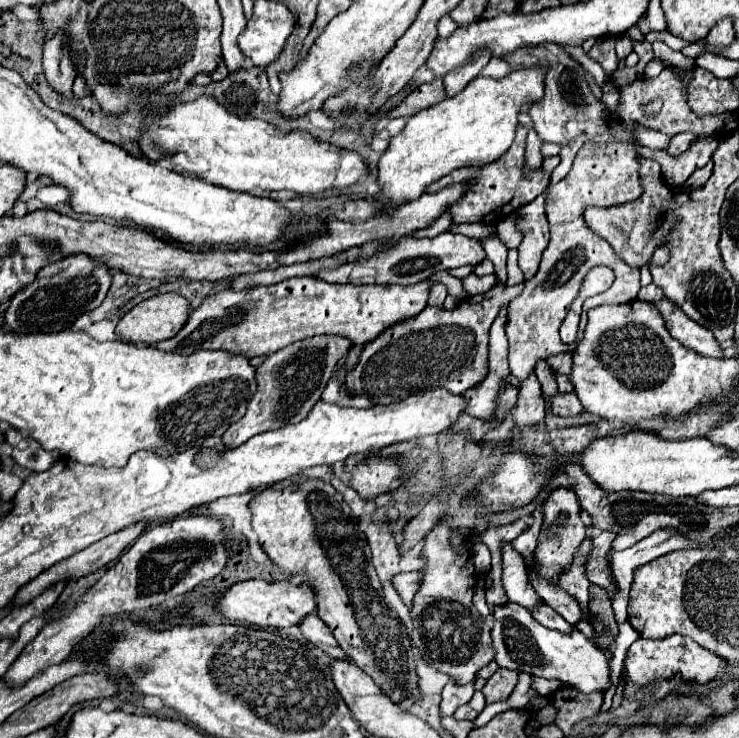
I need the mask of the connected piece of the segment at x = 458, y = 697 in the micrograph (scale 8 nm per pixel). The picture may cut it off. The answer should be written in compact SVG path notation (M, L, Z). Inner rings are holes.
M450 680L444 690L442 690L442 702L440 702L440 714L442 716L452 716L458 706L470 702L474 694L474 680L464 684L458 684L456 680Z

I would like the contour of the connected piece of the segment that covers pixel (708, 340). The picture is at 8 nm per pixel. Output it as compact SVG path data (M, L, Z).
M666 296L660 300L652 302L660 314L664 316L666 328L668 332L684 346L688 346L690 350L696 350L702 356L710 356L710 358L722 358L722 350L716 342L716 338L712 336L712 332L700 324L696 324L694 320L690 320L672 300L668 300Z

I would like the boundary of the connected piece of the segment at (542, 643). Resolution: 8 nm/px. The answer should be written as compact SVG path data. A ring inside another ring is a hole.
M512 602L496 608L494 618L496 620L492 626L492 640L496 648L496 664L500 668L528 672L546 680L560 680L586 694L608 690L608 660L580 630L548 630L530 616L530 610Z

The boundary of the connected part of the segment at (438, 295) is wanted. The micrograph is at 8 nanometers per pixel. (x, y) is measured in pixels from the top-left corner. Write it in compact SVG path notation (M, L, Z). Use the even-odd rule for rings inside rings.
M430 284L430 286L432 286L432 290L430 290L428 304L442 306L444 304L444 298L446 298L446 286L444 284Z

